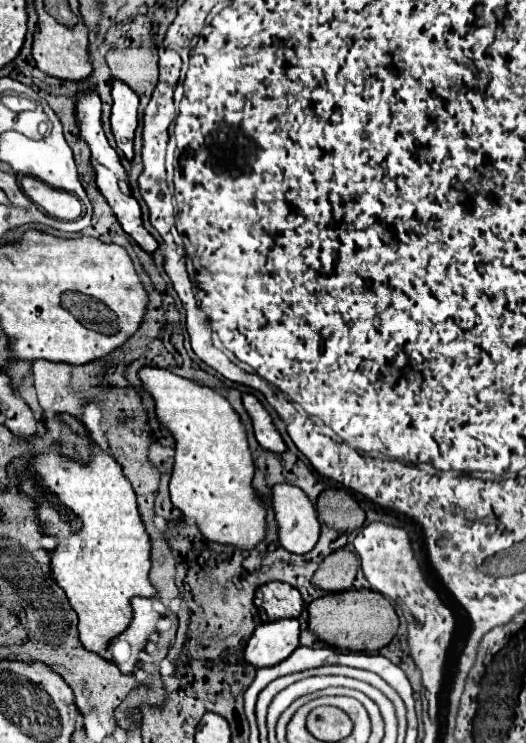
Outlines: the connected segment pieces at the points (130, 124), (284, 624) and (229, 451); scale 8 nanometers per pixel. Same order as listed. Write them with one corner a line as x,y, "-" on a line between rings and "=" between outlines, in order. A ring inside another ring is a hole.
112,78
112,134
116,138
118,148
124,152
128,160
132,160
132,138
138,126
138,96
130,86
=
296,618
260,624
244,646
244,660
258,668
276,666
298,648
298,634
300,624
=
142,366
138,378
152,396
156,418
176,440
174,470
170,478
170,500
194,520
204,538
238,548
254,548
266,534
264,508
254,498
254,464
246,442
246,428
228,400
208,386
200,386
170,370

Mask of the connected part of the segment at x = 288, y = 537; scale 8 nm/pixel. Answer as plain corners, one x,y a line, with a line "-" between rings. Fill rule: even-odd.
292,484
272,486
270,492
280,544
294,554
310,552
320,534
320,522
312,502

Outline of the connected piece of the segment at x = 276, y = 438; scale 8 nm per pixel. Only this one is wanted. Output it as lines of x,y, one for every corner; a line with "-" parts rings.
244,392
242,394
242,404
252,420
254,426
254,436
258,440
258,444
264,450
272,450
272,452
284,452
286,444
282,440
282,436
278,434
278,430
272,426
272,418
266,412
266,408
260,404
260,400
254,394

